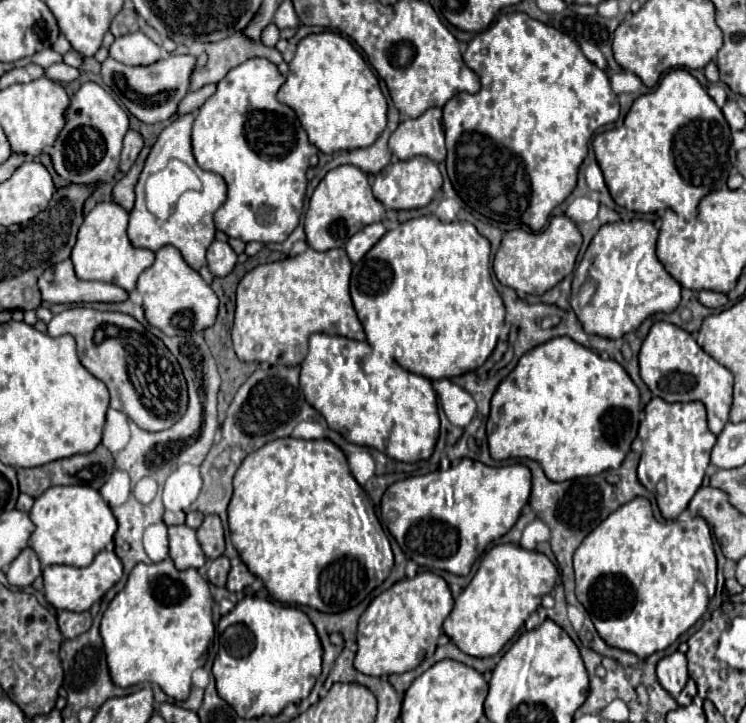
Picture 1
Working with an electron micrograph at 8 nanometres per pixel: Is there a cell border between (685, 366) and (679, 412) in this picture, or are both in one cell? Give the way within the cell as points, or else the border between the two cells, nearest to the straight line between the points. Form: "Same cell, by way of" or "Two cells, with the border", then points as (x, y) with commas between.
Two cells, with the border (653, 396), (660, 397), (660, 399), (664, 399), (668, 403), (701, 401), (707, 411), (708, 427), (717, 436)

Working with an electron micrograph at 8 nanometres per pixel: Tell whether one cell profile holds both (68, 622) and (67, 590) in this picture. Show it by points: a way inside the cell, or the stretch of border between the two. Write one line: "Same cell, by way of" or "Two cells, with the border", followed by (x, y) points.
Two cells, with the border (56, 611), (66, 610), (75, 611), (76, 613), (83, 613), (84, 611), (89, 610)

